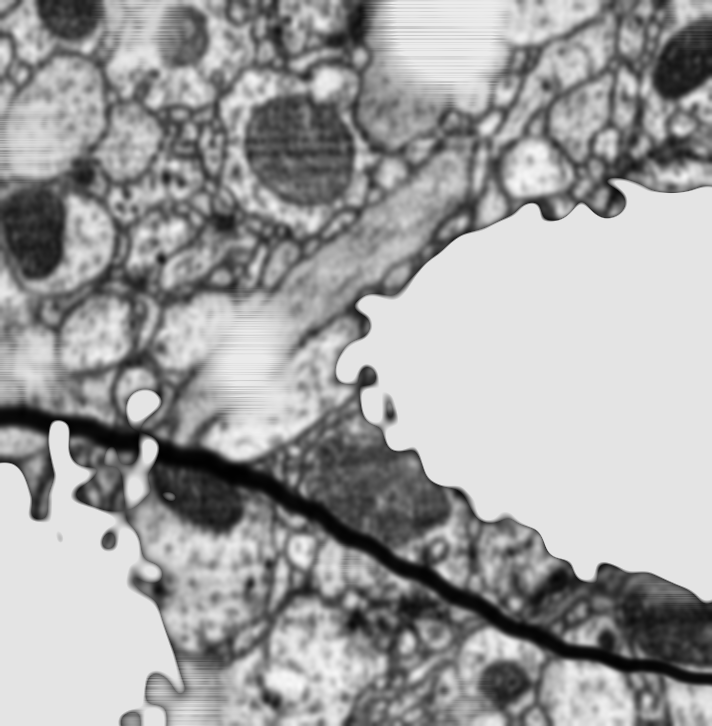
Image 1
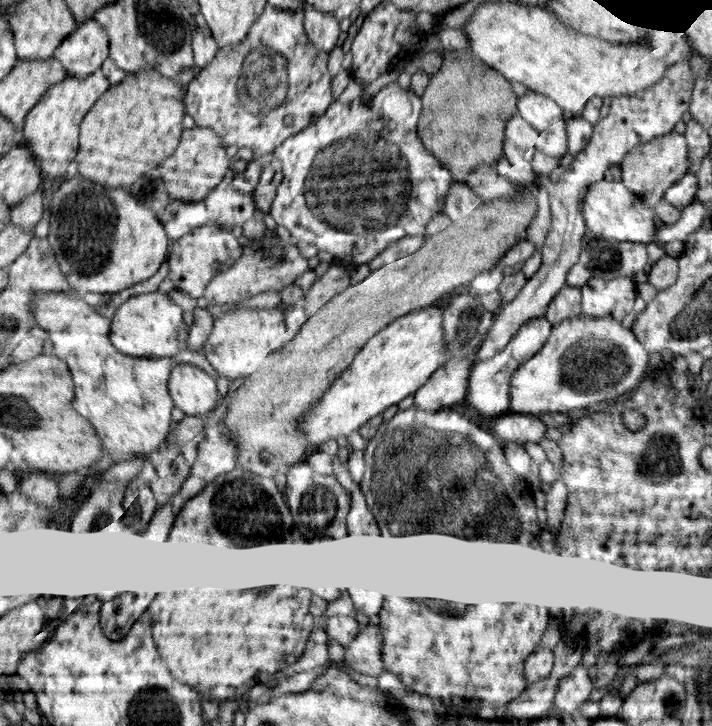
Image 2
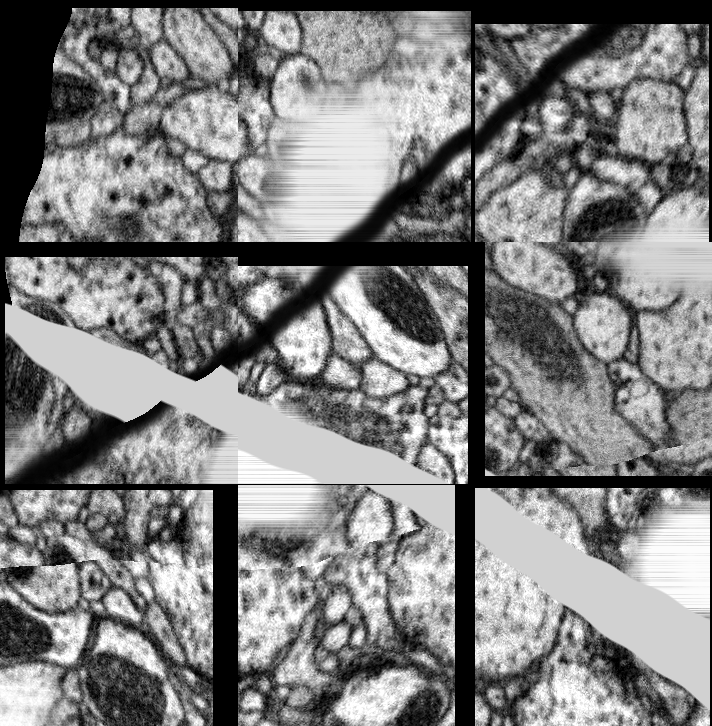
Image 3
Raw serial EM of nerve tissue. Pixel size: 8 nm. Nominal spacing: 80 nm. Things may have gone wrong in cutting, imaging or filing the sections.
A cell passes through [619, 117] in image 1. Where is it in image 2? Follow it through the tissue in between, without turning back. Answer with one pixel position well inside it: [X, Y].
[698, 143]

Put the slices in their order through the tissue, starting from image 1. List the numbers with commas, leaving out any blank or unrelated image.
1, 2, 3

